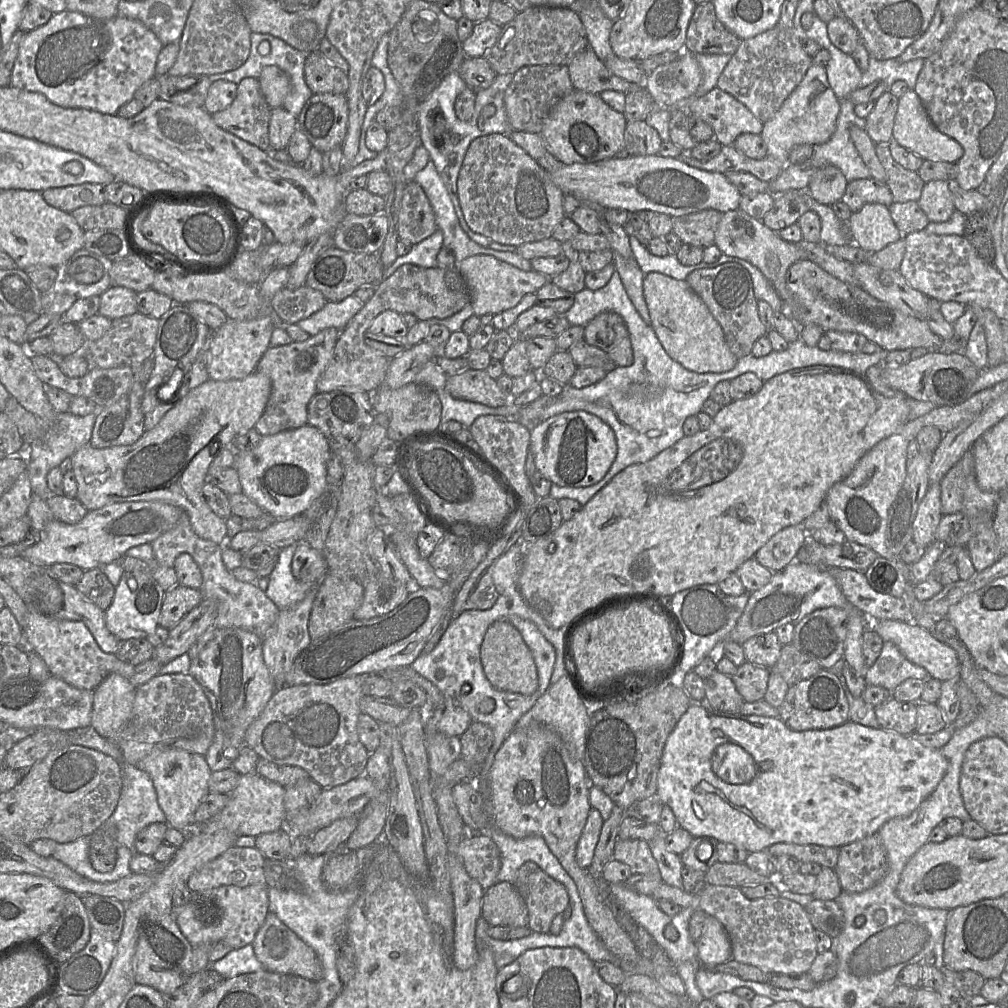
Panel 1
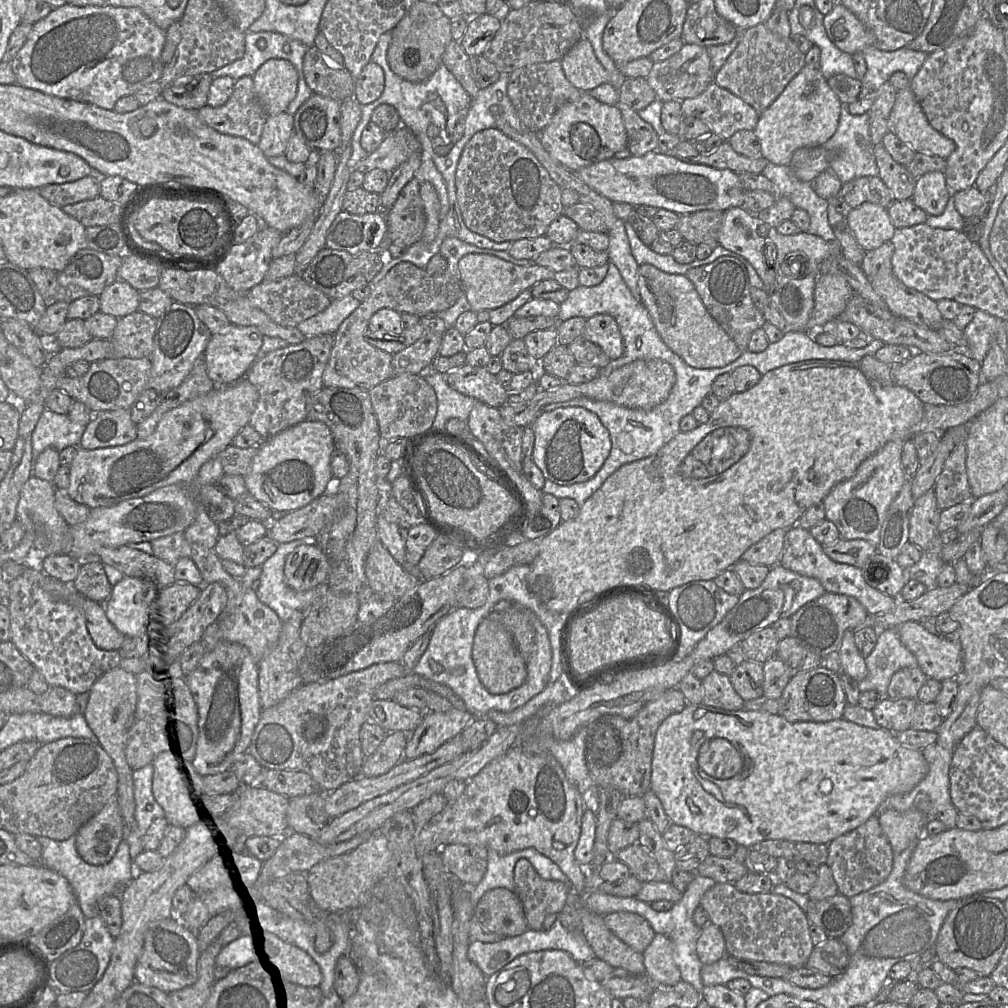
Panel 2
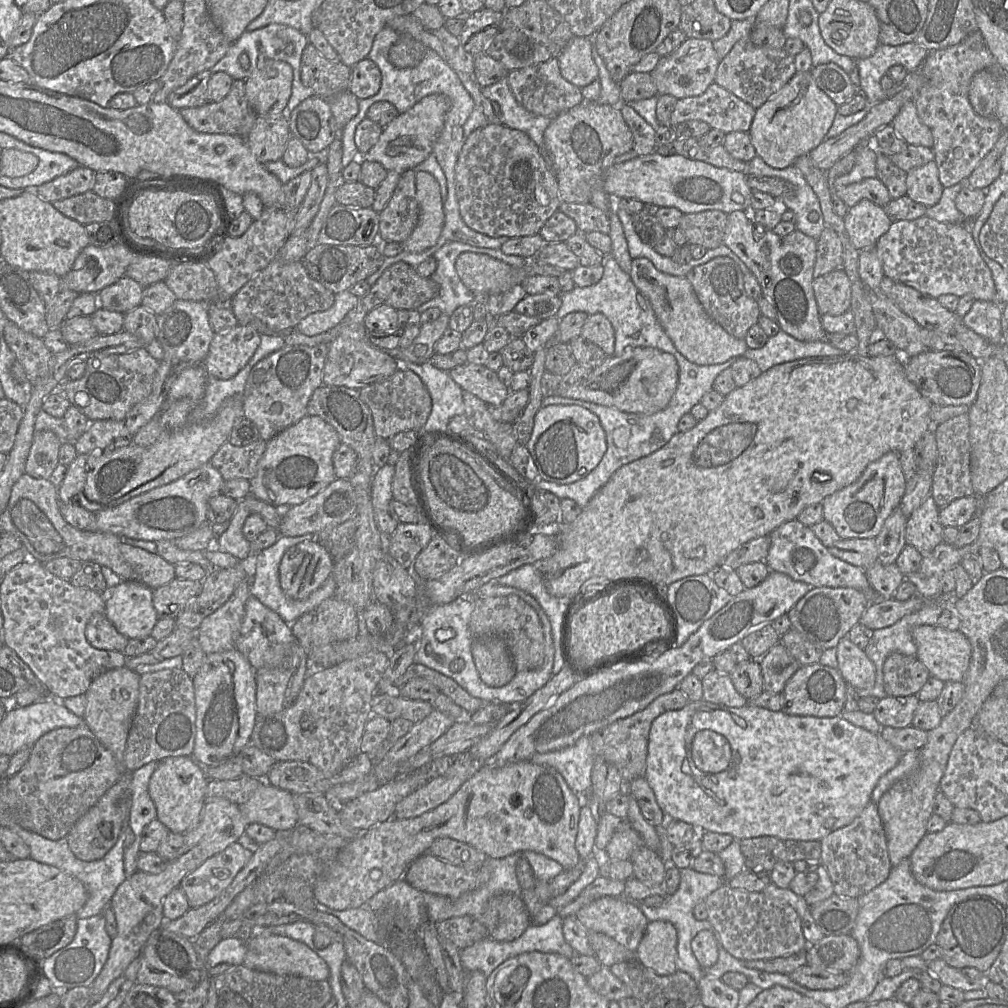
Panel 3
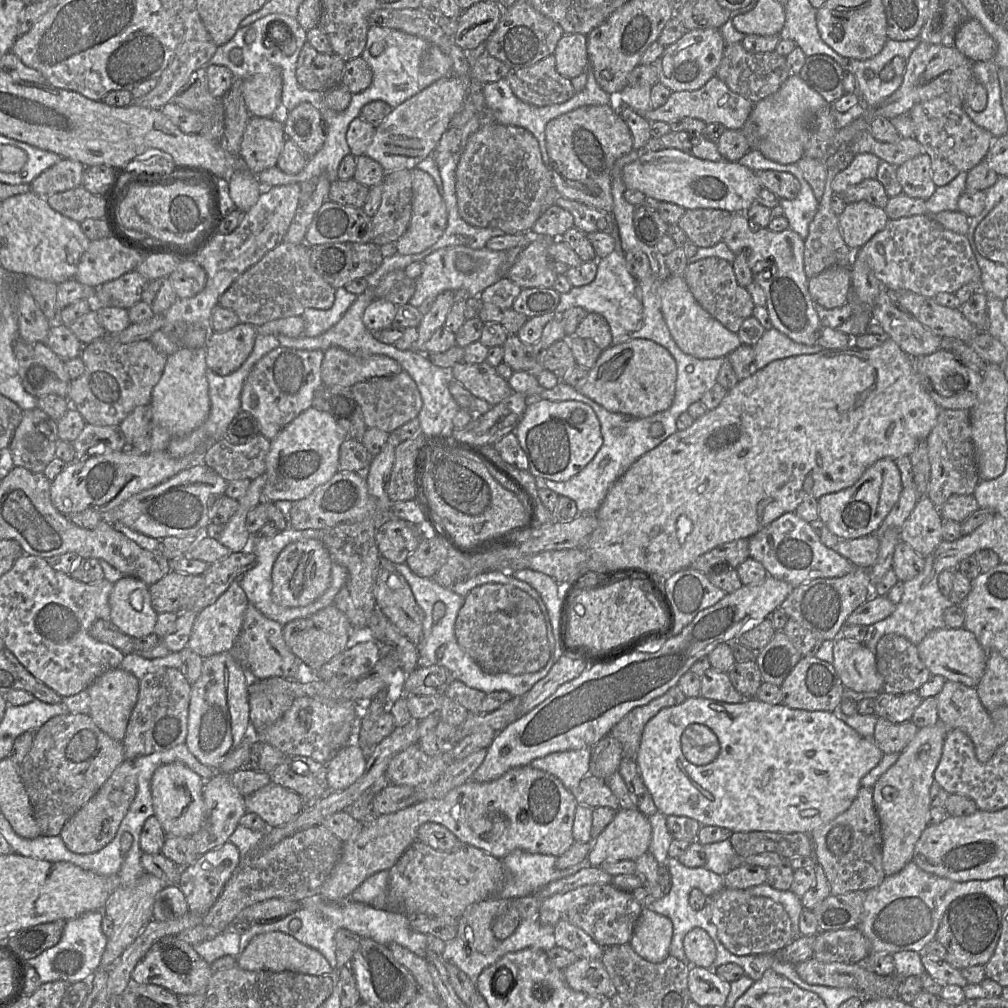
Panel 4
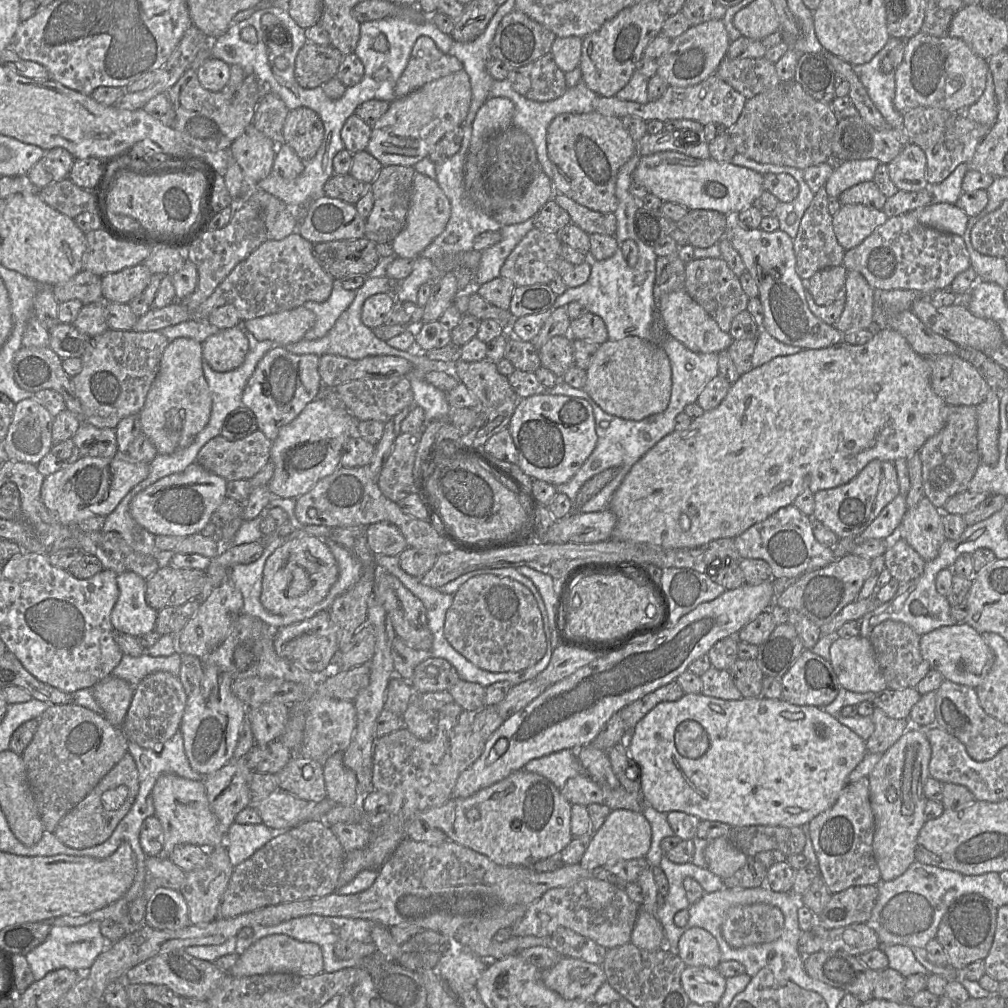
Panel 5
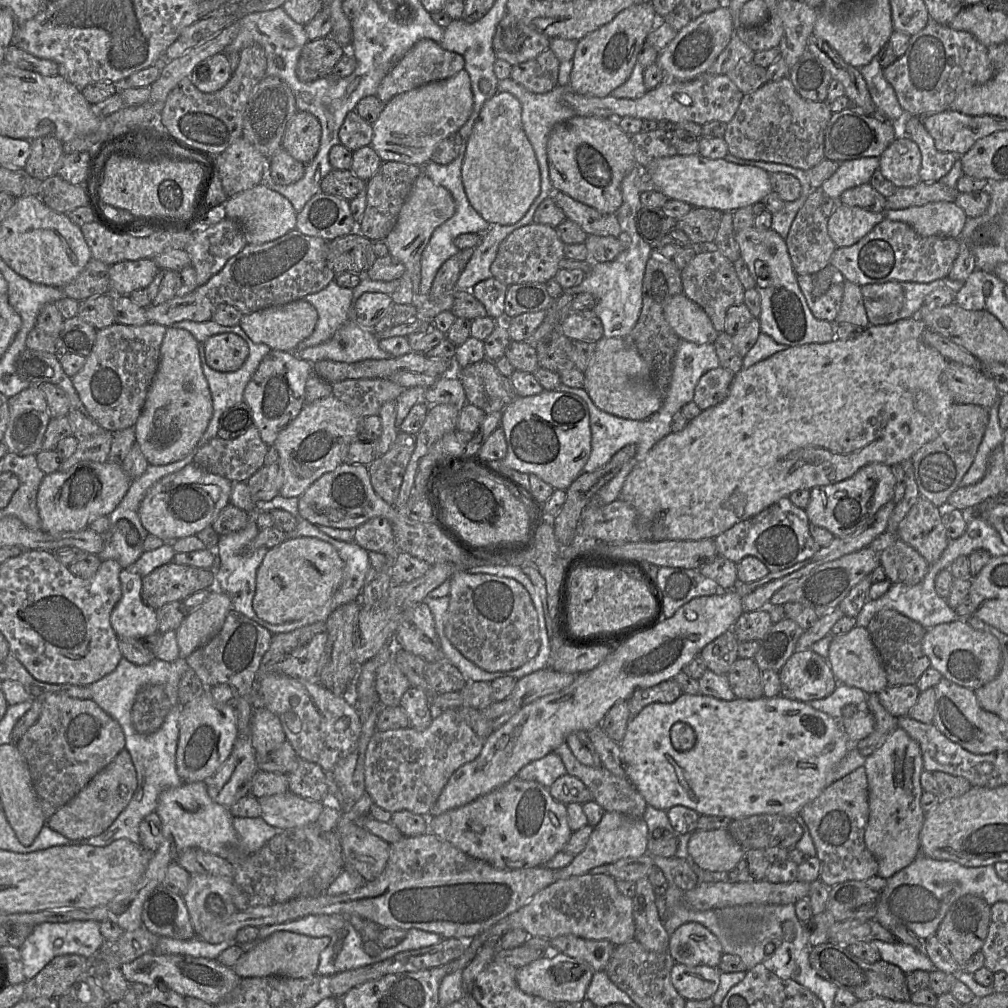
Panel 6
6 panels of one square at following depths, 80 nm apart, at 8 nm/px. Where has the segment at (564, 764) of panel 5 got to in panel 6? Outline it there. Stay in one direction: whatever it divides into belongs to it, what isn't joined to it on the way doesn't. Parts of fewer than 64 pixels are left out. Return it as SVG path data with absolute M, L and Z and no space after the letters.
M551 752L523 767L518 772L517 778L525 781L535 781L549 788L555 780L565 774L567 774L566 768L560 756Z

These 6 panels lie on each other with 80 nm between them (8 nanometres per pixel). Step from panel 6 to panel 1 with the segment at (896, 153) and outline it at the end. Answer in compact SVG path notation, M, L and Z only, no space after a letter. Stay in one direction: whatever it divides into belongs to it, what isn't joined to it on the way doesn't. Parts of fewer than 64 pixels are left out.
M933 180L925 183L923 187L917 202L930 222L946 222L956 210L948 184L947 181Z

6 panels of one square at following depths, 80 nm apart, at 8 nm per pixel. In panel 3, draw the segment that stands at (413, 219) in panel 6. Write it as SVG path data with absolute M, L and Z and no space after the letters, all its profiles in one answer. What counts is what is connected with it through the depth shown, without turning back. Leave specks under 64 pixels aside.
M415 172L419 219L402 245L403 251L423 252L436 244L444 225L444 208L440 186L429 172Z

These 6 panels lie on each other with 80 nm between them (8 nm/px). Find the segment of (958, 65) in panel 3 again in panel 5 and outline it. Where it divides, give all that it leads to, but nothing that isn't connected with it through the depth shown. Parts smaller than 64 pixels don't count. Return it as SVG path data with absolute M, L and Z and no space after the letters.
M917 107L917 108L914 108L914 109L912 109L912 110L908 111L907 113L904 114L905 130L907 131L911 142L920 146L926 154L926 157L927 157L926 179L927 179L928 183L932 184L932 185L933 184L939 184L939 183L943 182L957 168L957 166L960 165L961 163L969 163L971 161L971 159L973 158L973 156L974 156L974 154L977 150L977 147L979 146L979 144L983 140L983 139L979 139L979 138L972 138L967 143L961 143L956 148L954 148L952 150L948 149L945 145L947 121L948 121L948 119L950 119L953 116L953 113L960 113L960 112L950 112L948 110L945 110L945 109L933 108L933 107Z

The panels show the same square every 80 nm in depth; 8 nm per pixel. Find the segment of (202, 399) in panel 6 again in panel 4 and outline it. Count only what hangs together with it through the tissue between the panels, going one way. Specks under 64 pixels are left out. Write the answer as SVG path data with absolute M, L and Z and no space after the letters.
M179 347L166 360L163 374L153 389L151 401L151 423L165 428L172 438L189 435L207 419L211 402L206 377L206 349Z

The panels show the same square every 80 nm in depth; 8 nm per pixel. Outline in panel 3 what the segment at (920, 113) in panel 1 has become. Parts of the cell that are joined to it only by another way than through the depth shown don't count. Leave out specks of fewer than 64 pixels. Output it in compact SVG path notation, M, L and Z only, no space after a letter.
M908 101L893 119L896 133L909 145L932 148L934 139L931 130L919 118L915 101Z

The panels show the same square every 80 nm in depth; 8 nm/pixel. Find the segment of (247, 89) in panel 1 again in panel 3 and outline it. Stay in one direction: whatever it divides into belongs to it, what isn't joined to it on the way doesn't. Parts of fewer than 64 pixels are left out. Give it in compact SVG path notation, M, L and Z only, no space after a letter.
M234 80L229 93L219 102L179 110L187 124L197 132L246 137L257 115L245 95L245 81Z

